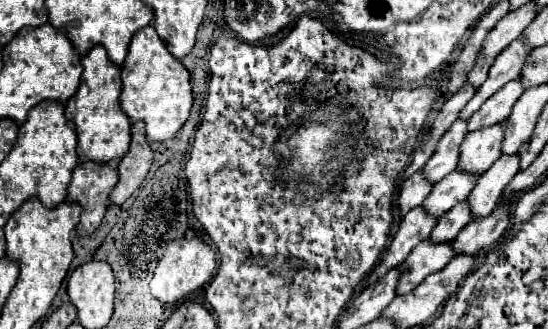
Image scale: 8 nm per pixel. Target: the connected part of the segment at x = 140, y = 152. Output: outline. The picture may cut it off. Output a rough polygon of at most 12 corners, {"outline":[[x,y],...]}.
{"outline":[[131,125],[131,149],[119,163],[109,201],[123,205],[143,183],[153,151],[143,125]]}

